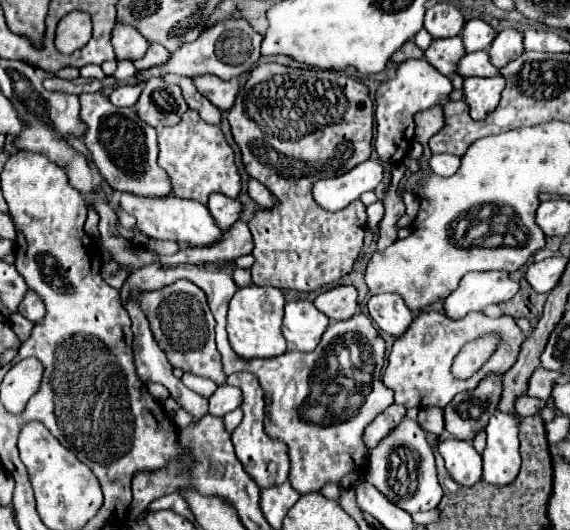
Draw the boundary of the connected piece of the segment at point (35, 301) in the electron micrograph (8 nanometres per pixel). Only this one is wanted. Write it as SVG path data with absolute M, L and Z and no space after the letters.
M28 291L26 297L22 299L20 307L18 307L18 313L20 313L22 317L26 317L28 321L38 323L38 321L44 319L46 309L44 309L44 303L38 299L38 295L36 295L34 291Z

